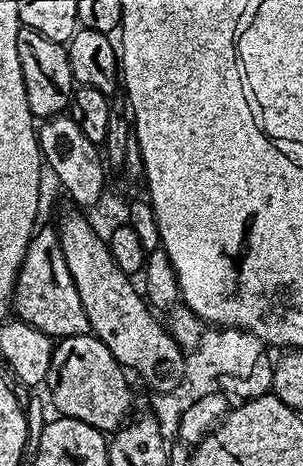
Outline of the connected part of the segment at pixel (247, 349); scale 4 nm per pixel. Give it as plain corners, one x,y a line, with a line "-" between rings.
240,328
208,329
201,335
198,346
194,347
185,356
183,379
180,386
173,391
155,392
152,398
151,414
158,421
159,433
166,443
174,441
178,437
178,427
184,411
192,402
206,397
213,392
214,382
217,379
214,365
230,363
226,359
246,359
246,373
250,371
254,357
258,353
258,346
263,344
260,339
254,337
248,331

